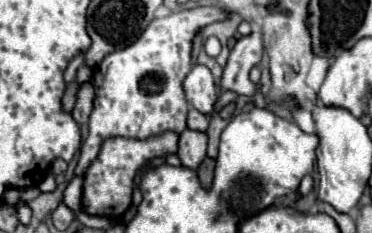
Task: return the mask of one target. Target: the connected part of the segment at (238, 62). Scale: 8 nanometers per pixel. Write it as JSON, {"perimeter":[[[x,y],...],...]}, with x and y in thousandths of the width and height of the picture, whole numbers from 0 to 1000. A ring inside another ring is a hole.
{"perimeter":[[[683,129],[672,155],[656,155],[634,180],[634,197],[618,215],[591,386],[624,386],[634,403],[677,412],[688,395],[683,352],[667,335],[677,283],[688,283],[704,249],[704,155],[694,129]]]}

